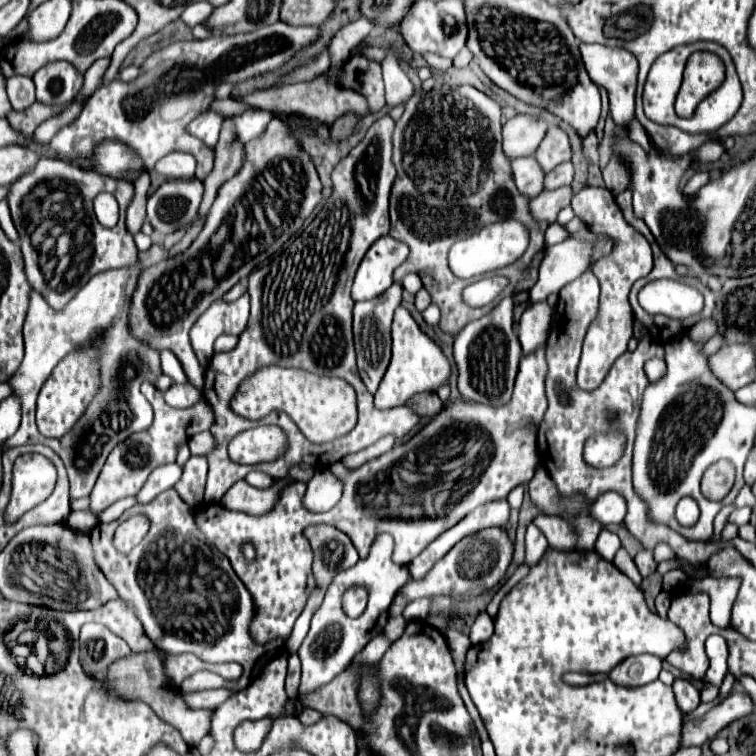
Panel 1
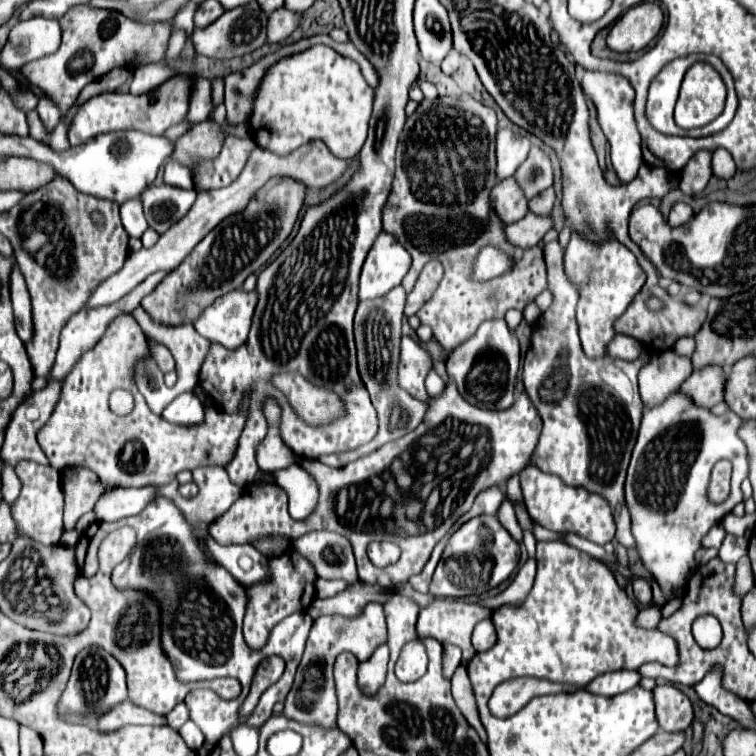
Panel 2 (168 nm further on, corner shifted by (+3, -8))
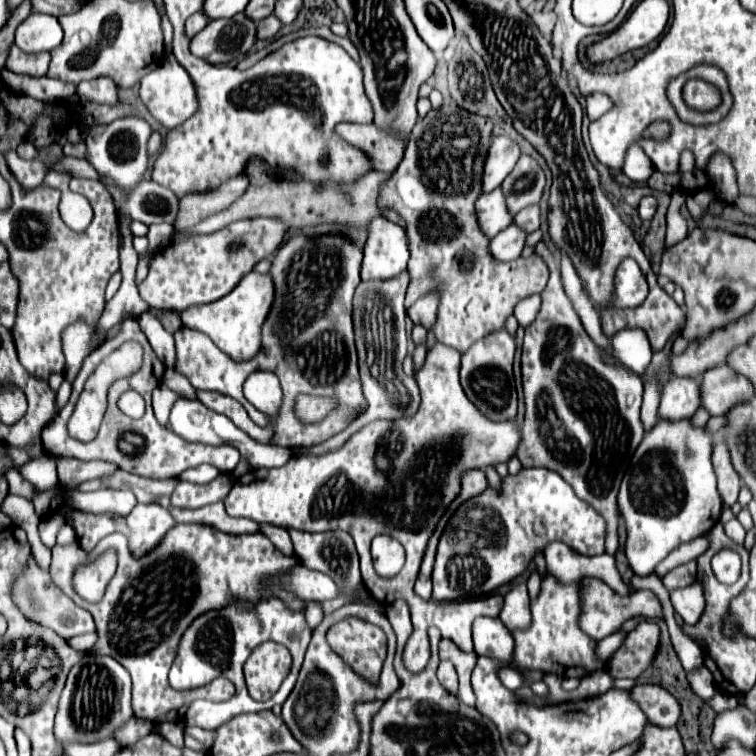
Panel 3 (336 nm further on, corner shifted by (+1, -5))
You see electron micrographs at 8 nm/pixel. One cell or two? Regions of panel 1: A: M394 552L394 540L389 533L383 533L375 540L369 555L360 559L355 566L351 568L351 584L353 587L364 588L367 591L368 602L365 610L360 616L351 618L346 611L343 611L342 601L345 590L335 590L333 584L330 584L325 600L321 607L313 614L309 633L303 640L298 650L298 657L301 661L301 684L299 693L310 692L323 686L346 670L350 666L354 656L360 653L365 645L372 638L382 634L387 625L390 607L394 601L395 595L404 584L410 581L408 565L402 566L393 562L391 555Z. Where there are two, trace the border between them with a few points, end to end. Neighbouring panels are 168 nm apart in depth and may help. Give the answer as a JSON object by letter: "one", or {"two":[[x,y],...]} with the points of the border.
{"A":"one"}

